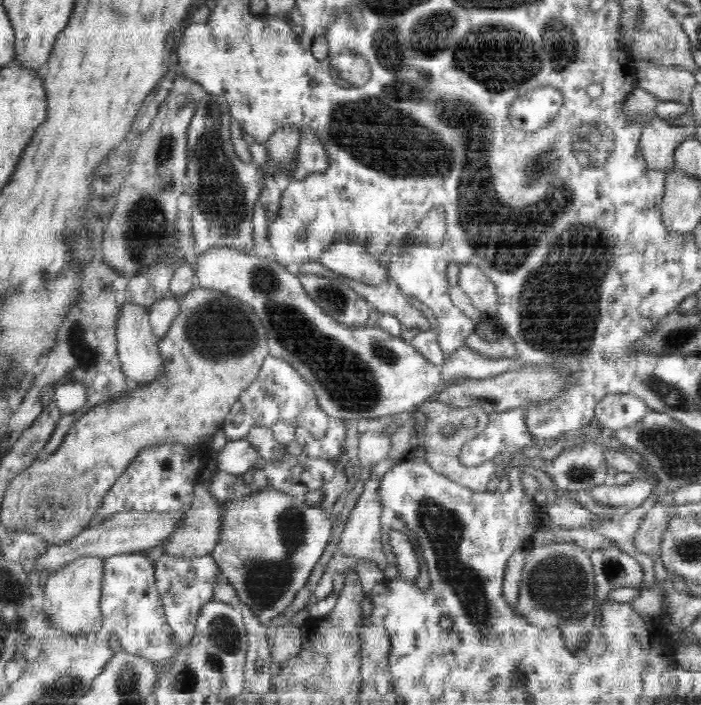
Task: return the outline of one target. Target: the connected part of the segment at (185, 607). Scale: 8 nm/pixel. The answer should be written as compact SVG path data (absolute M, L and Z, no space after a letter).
M163 554L155 562L154 567L157 591L160 595L168 624L174 631L176 643L182 647L189 645L195 633L200 609L206 602L211 600L216 577L221 574L217 567L217 562L214 562L214 559L209 554L190 559L173 558Z

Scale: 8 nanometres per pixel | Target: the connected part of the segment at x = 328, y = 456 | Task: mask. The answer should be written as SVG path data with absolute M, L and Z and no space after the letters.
M332 426L324 437L316 439L307 429L296 428L294 442L300 444L303 453L322 460L335 460L345 452L346 427Z

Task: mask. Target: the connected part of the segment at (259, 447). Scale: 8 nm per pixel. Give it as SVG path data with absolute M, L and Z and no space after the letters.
M254 426L245 435L247 444L257 452L259 460L265 460L269 464L276 464L284 460L288 446L282 445L274 438L273 430L267 426Z

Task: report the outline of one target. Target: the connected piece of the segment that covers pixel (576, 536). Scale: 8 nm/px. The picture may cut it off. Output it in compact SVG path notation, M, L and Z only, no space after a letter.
M584 526L575 529L559 530L555 532L556 541L549 545L539 547L518 548L506 565L502 592L504 600L514 608L518 615L522 615L534 627L547 629L559 627L564 637L566 647L571 649L583 647L591 630L596 626L596 612L593 610L597 604L595 600L594 569L590 555L596 549L605 549L615 546L613 541L607 540L602 534L594 532Z

